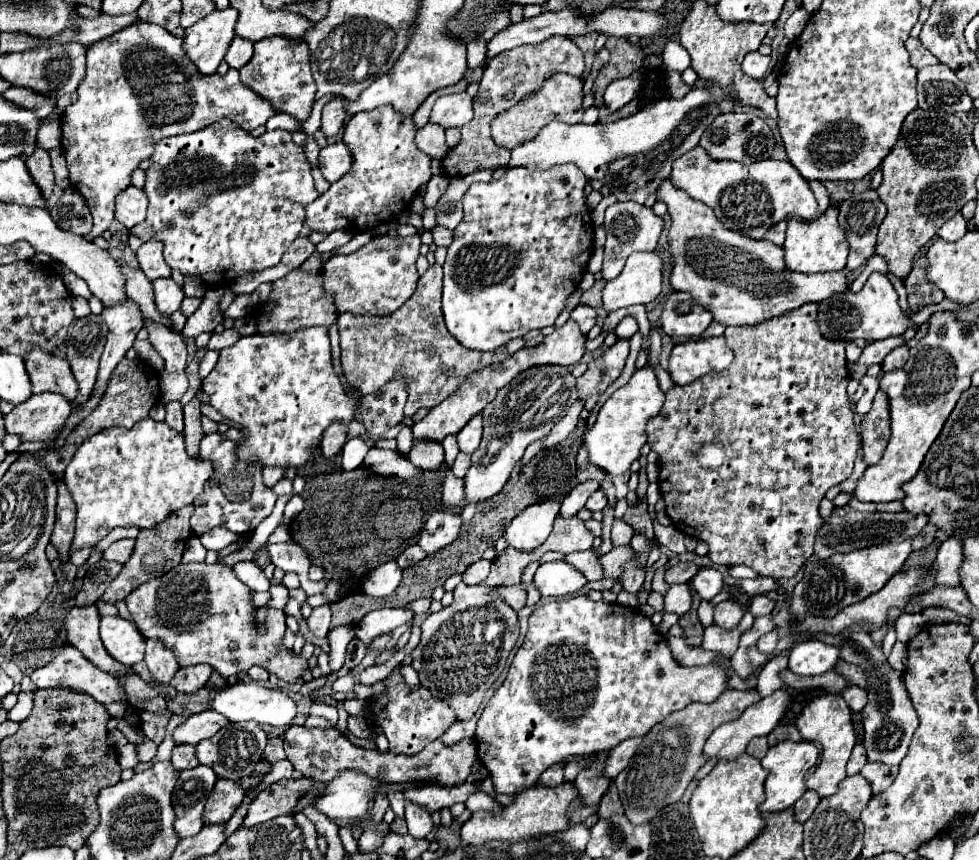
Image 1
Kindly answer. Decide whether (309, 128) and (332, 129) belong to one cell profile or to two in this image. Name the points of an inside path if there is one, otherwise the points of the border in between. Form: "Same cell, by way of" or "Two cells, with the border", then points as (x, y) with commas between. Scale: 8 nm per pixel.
Two cells, with the border (320, 130), (322, 109), (325, 107), (325, 104), (328, 101), (331, 101), (334, 98), (334, 95)

